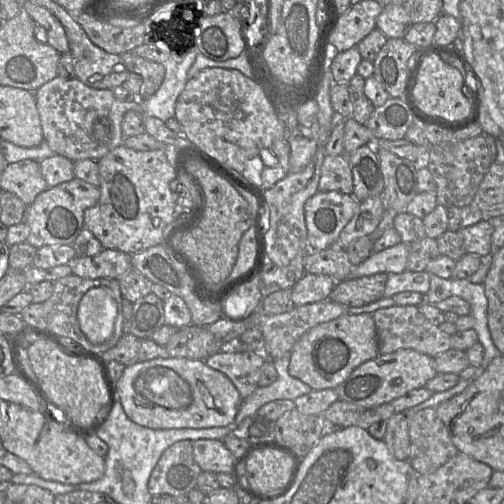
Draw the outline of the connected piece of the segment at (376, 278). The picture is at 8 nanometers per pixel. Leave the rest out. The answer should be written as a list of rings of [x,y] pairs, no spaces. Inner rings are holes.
[[[387,273],[363,277],[349,276],[336,282],[328,299],[347,307],[362,307],[384,297],[387,280]]]

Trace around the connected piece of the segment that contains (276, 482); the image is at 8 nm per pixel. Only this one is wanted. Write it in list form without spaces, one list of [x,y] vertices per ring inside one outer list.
[[[274,449],[254,452],[246,464],[251,490],[260,495],[285,489],[290,483],[292,471],[291,459]]]

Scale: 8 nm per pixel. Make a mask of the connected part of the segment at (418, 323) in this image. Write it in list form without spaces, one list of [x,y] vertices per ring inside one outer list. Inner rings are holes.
[[[394,305],[392,307],[378,309],[372,316],[375,323],[380,354],[389,354],[400,349],[413,349],[435,358],[452,348],[451,336],[431,323],[420,312],[419,306],[417,305]]]

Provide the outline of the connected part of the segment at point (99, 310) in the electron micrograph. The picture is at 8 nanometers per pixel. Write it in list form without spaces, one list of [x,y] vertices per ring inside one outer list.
[[[108,287],[90,288],[81,298],[77,317],[82,332],[93,345],[105,343],[114,330],[118,304]]]

